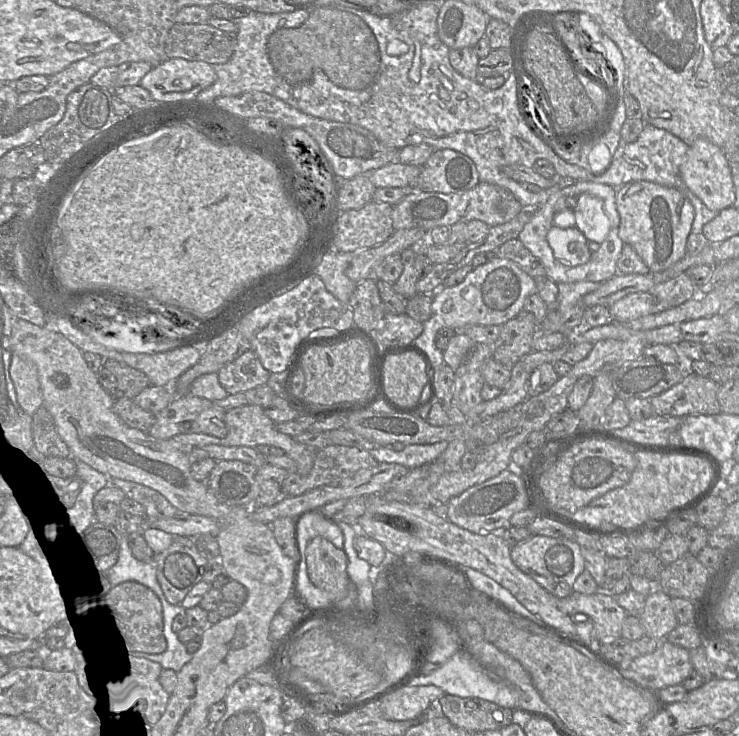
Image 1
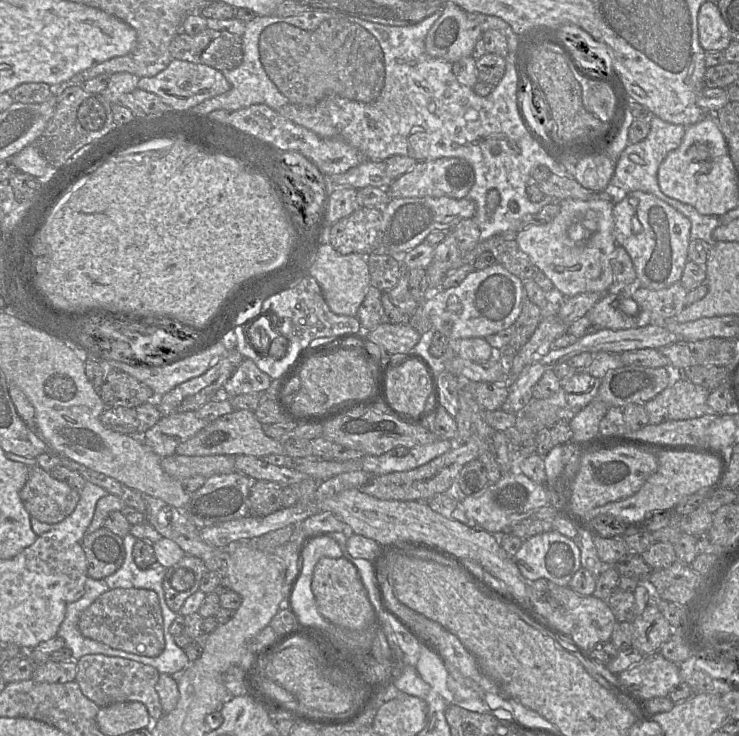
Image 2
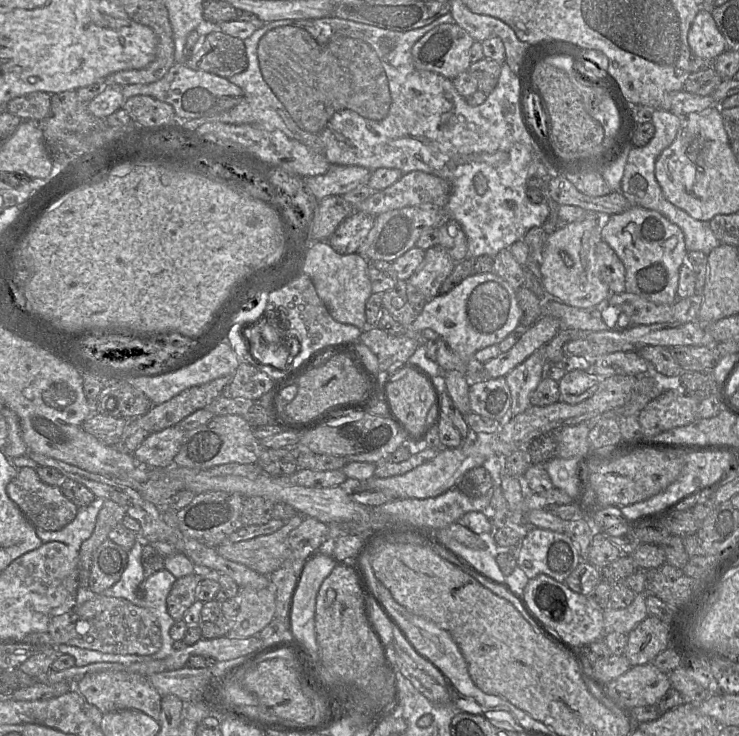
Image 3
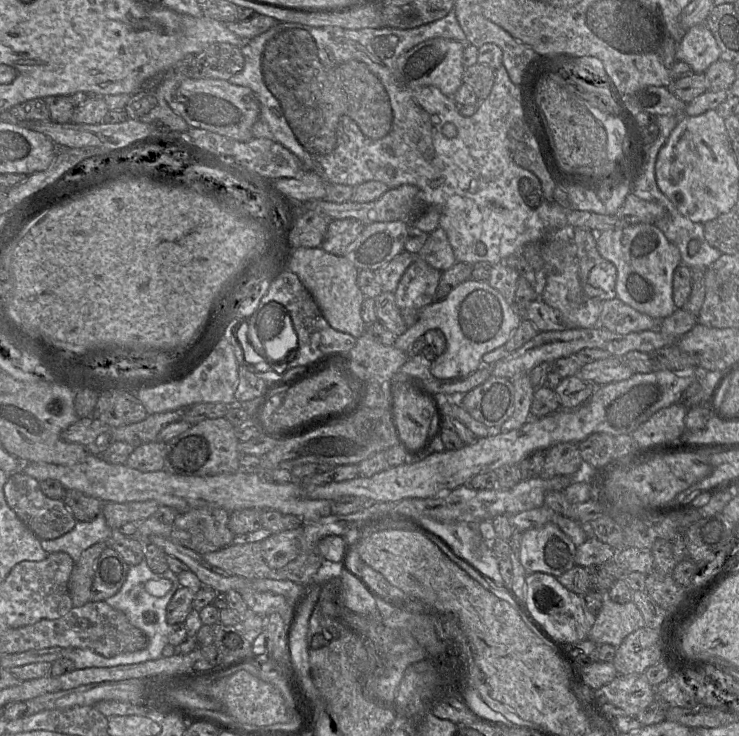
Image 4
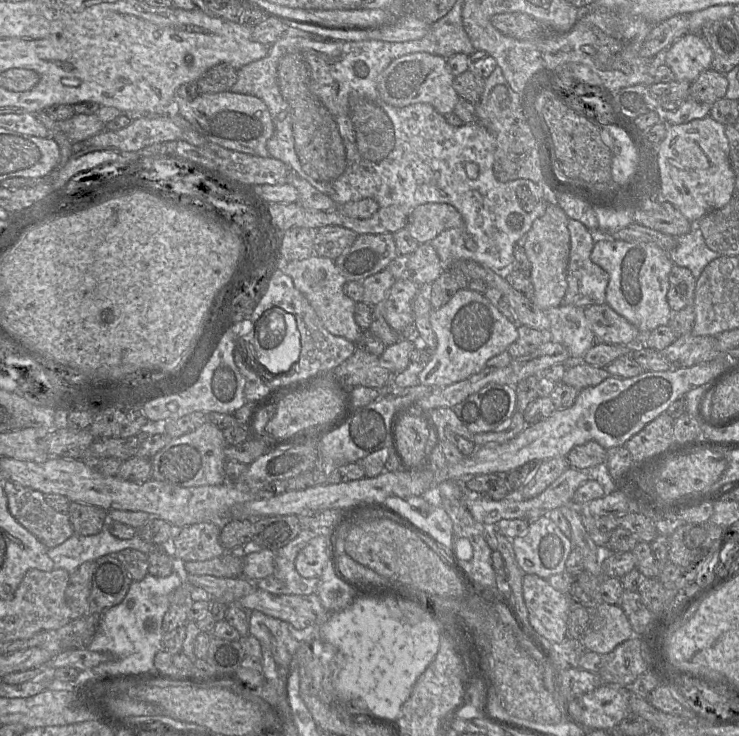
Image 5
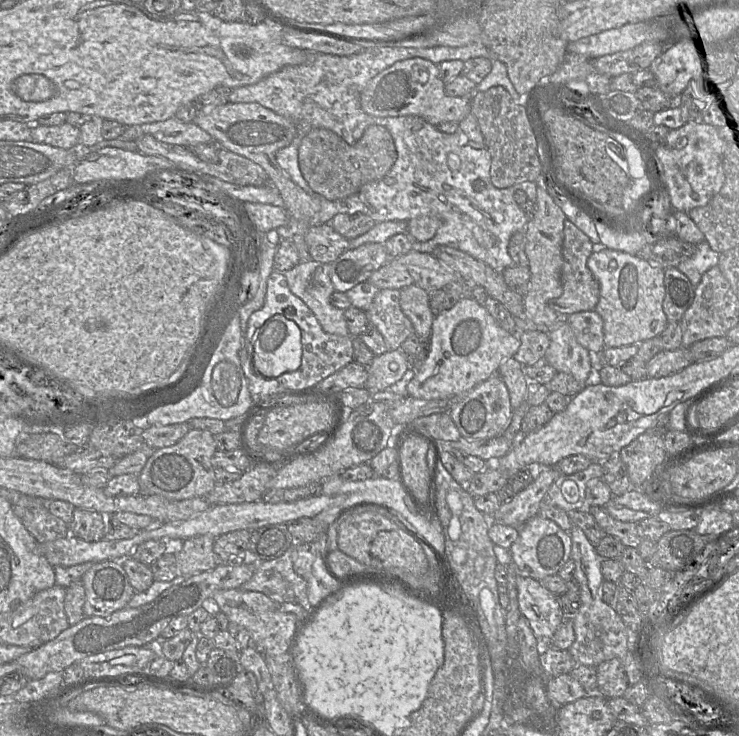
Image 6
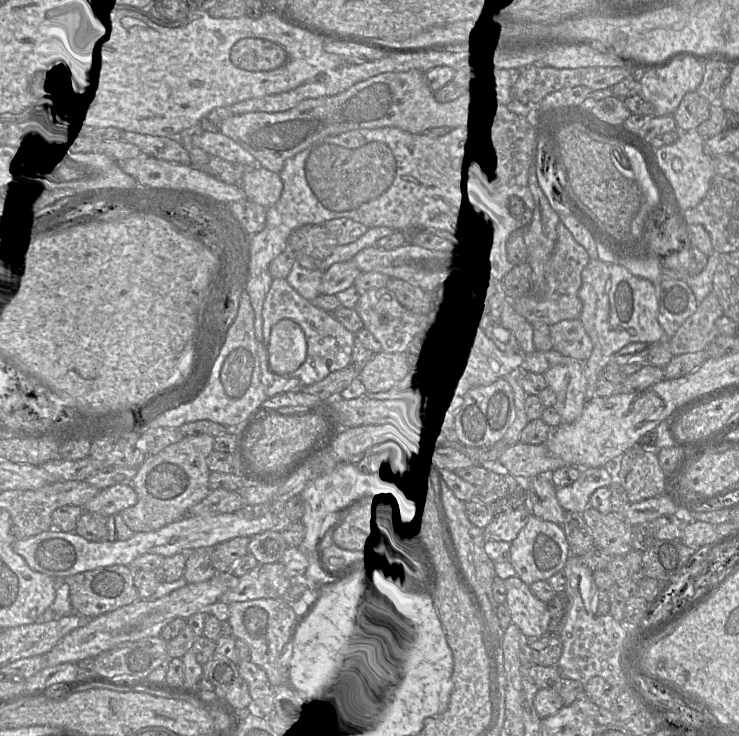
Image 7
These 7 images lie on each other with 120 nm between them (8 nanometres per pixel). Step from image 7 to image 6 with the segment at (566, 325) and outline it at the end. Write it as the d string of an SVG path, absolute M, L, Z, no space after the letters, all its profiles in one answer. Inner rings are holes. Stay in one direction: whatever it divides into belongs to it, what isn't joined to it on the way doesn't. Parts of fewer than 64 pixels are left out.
M596 311L570 314L566 321L572 328L578 343L592 355L604 349L603 320Z

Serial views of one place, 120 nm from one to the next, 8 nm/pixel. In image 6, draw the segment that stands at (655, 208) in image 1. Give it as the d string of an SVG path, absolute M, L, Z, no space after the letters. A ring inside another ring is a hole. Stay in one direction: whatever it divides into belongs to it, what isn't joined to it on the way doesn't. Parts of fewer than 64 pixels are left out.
M604 249L591 254L587 266L600 285L600 297L594 311L603 320L604 348L615 348L660 335L668 325L663 311L665 270L650 265L639 255Z

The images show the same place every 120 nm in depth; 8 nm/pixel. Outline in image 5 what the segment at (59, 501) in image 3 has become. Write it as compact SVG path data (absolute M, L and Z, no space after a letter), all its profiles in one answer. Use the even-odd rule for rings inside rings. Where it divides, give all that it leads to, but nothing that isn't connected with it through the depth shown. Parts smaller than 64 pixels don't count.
M10 480L4 481L4 491L11 515L47 548L62 544L74 534L68 513L58 512L53 509L47 503L42 492L16 484Z

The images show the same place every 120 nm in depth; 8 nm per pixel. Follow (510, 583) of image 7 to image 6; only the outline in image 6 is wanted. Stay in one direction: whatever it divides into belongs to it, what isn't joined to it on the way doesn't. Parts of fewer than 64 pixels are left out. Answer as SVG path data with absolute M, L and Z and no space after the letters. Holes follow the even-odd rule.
M519 572L516 585L521 615L528 620L542 644L549 642L562 622L559 596L543 587L540 580L520 575Z

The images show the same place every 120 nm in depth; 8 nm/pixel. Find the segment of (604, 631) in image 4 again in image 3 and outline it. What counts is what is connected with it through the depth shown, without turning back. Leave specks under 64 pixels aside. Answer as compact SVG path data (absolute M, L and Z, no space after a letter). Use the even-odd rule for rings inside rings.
M638 593L628 607L604 610L605 634L612 632L629 634L647 616L646 594Z

